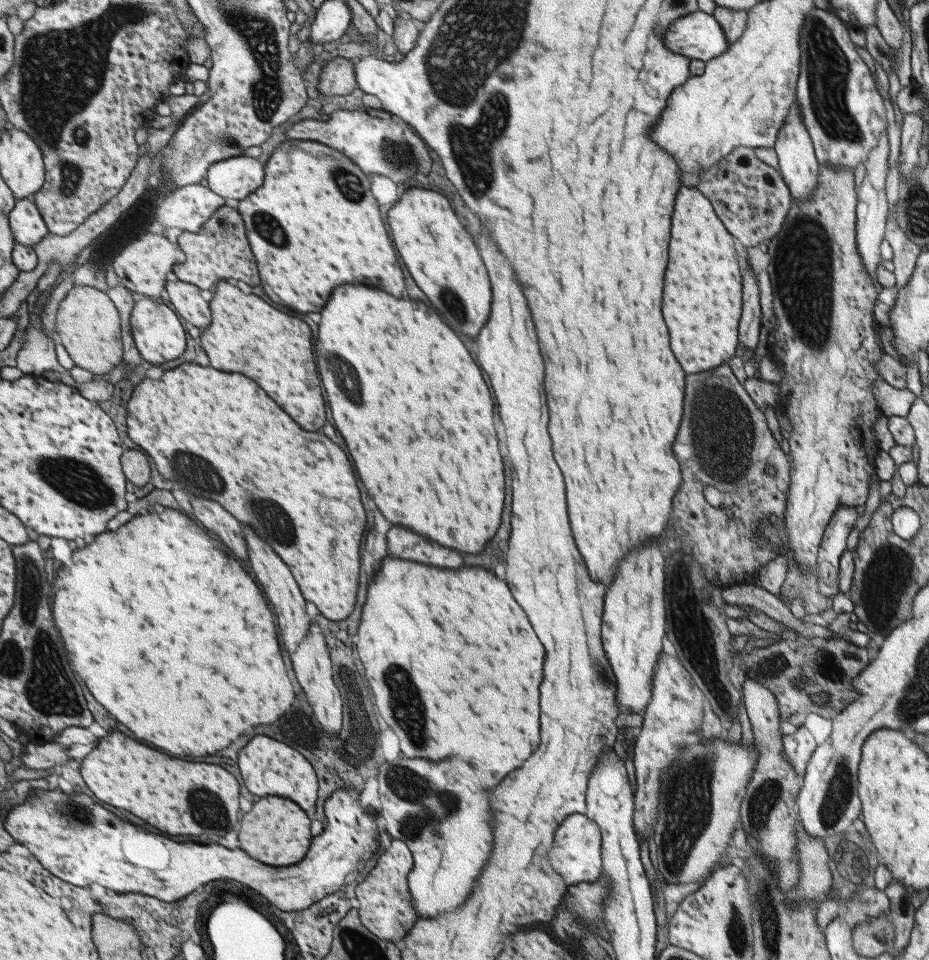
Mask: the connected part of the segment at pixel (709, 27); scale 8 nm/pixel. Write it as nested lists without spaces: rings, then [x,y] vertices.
[[[700,11],[689,13],[673,24],[669,40],[665,40],[673,52],[689,59],[709,61],[728,50],[723,29],[709,13]]]

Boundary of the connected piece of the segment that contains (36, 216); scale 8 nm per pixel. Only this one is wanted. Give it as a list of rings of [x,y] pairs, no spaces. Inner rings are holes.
[[[32,198],[17,199],[16,208],[10,213],[10,218],[17,243],[33,247],[50,233],[37,203]]]

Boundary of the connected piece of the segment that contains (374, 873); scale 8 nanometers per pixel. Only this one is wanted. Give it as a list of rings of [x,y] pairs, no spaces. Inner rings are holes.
[[[391,839],[387,847],[376,858],[373,868],[367,871],[363,880],[355,886],[355,901],[362,924],[381,940],[399,943],[403,935],[416,922],[417,911],[411,905],[410,891],[407,890],[407,873],[412,870],[412,852],[402,840]]]

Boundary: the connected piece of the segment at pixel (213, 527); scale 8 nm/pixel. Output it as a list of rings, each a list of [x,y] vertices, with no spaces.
[[[191,497],[192,513],[207,530],[215,532],[221,542],[225,542],[231,552],[235,552],[239,558],[249,560],[247,554],[247,542],[239,536],[241,524],[235,520],[233,514],[229,514],[221,504],[209,500],[209,498]]]

